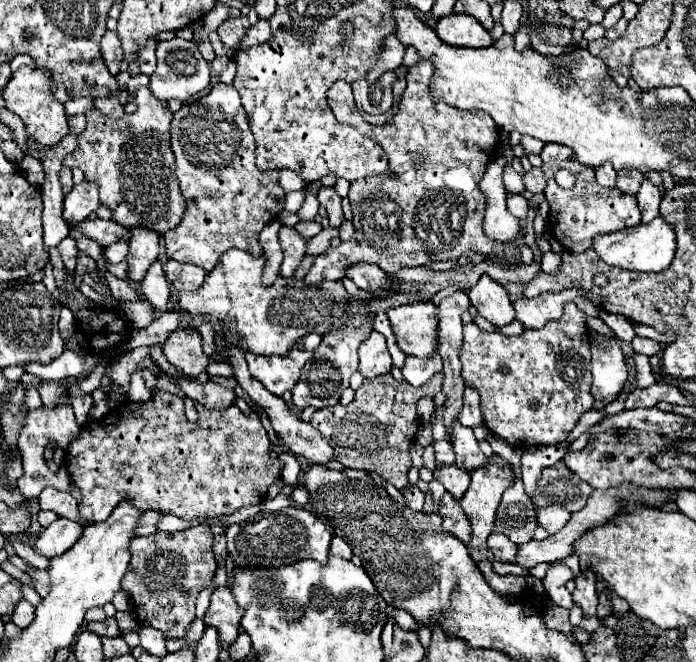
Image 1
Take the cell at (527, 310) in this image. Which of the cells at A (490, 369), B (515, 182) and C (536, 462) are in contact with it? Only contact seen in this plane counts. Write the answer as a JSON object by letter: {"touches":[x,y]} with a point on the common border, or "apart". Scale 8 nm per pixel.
{"A":{"touches":[559,317]},"B":"apart","C":"apart"}

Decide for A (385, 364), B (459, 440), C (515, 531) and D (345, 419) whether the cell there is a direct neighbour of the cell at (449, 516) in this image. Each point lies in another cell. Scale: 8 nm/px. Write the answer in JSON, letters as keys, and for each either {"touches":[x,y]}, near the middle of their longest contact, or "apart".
{"A":"apart","B":"apart","C":"apart","D":"apart"}

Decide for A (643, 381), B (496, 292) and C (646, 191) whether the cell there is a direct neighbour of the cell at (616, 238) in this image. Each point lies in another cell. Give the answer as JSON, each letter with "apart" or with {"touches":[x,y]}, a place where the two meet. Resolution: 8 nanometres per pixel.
{"A":"apart","B":"apart","C":{"touches":[650,221]}}

